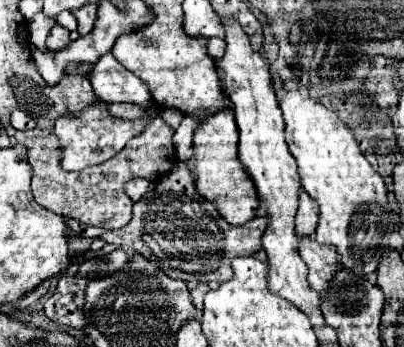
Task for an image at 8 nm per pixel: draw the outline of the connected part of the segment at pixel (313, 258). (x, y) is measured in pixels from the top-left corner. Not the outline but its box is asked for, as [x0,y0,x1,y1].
[299,237,339,293]

